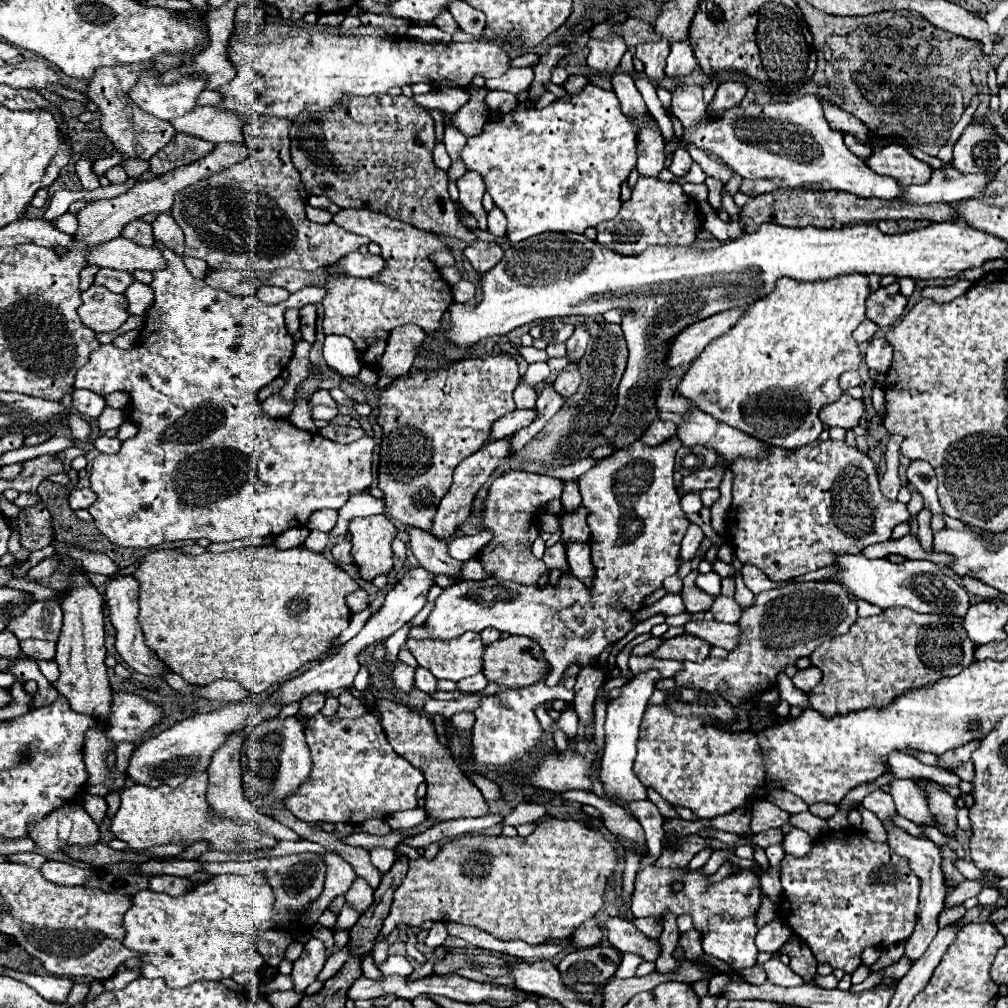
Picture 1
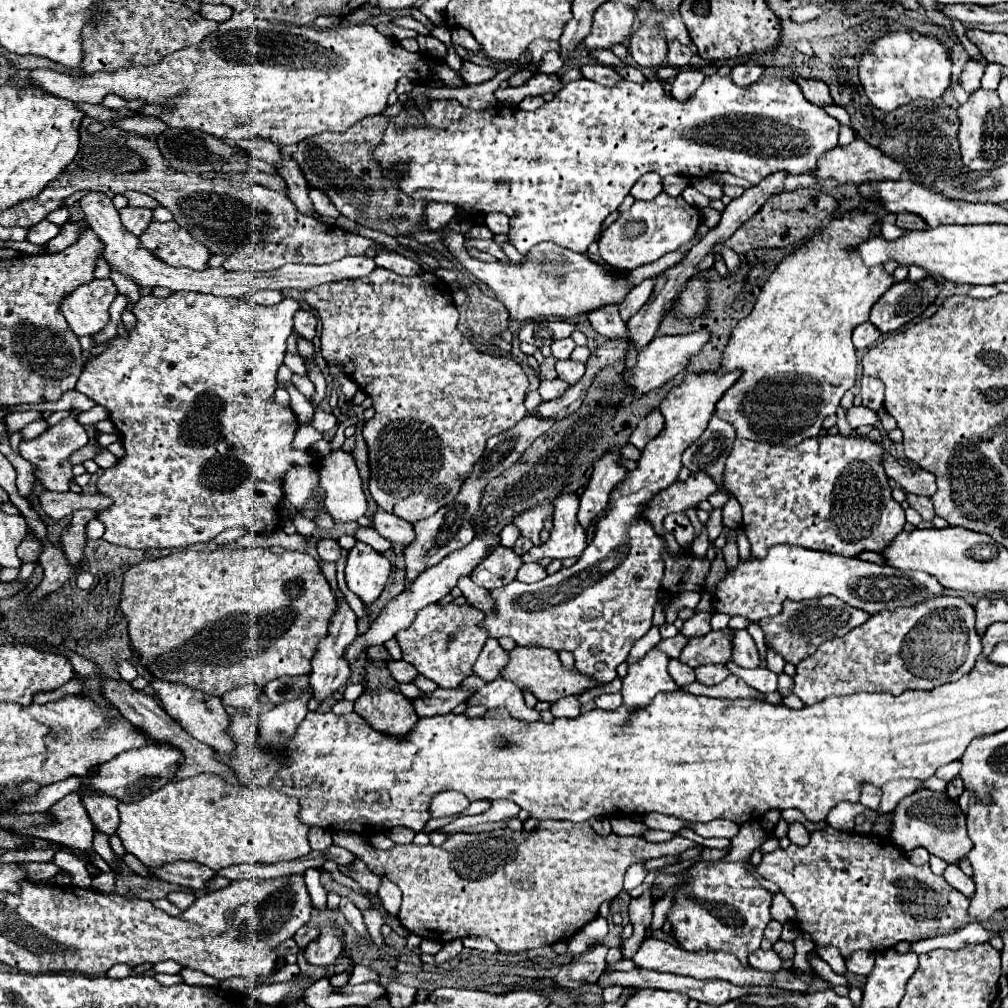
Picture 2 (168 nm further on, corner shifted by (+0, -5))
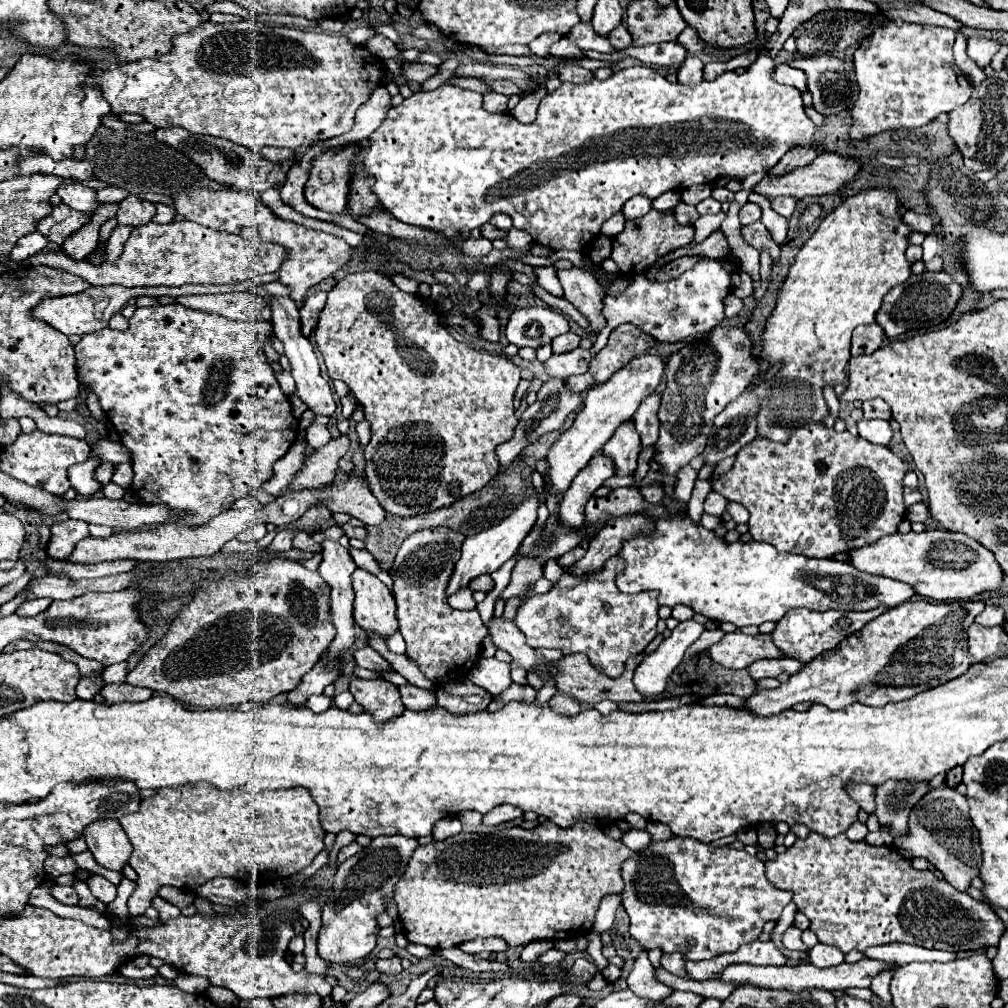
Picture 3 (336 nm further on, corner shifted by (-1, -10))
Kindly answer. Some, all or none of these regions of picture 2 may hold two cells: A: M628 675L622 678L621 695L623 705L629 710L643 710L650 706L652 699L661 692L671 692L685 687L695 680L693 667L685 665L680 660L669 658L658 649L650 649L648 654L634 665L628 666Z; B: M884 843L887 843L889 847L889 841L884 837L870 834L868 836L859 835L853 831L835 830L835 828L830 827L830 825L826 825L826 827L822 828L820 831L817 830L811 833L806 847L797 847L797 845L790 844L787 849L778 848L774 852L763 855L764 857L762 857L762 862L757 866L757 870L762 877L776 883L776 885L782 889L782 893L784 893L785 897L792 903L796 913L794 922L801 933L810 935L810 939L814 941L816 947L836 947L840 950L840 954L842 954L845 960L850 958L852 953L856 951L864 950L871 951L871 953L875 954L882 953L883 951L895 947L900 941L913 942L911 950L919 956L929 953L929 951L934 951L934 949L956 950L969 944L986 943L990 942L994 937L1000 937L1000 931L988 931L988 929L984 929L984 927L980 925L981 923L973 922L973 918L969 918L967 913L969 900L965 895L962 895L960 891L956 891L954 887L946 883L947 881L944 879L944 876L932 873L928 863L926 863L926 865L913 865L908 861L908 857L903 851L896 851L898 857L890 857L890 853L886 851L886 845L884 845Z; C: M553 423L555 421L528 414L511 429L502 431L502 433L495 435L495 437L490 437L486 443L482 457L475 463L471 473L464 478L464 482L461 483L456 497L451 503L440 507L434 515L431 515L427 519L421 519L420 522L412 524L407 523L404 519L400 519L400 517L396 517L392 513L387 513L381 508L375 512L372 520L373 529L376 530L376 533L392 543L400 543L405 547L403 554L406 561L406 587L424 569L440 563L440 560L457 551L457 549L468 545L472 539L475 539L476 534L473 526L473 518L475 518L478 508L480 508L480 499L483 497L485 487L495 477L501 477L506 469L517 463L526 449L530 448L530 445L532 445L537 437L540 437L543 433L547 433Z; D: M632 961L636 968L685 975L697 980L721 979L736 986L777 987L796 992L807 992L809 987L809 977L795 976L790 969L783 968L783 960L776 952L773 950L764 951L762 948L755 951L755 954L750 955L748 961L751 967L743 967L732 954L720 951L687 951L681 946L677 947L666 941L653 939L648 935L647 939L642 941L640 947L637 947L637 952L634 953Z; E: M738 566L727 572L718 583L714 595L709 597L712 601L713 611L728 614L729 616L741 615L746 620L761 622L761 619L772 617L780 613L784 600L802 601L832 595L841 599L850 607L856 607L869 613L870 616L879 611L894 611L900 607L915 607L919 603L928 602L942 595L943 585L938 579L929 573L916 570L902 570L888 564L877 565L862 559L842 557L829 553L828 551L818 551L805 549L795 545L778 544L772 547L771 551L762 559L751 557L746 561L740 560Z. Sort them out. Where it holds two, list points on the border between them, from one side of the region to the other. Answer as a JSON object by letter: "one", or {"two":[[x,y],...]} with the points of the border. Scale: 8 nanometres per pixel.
{"A":{"two":[[670,658],[667,663],[667,672],[681,687]]},"B":{"two":[[972,922],[968,922],[952,931],[935,934],[913,942]]},"C":{"two":[[413,524],[415,539],[404,546]]},"D":{"two":[[751,967],[768,973],[774,973],[782,968]]},"E":"one"}

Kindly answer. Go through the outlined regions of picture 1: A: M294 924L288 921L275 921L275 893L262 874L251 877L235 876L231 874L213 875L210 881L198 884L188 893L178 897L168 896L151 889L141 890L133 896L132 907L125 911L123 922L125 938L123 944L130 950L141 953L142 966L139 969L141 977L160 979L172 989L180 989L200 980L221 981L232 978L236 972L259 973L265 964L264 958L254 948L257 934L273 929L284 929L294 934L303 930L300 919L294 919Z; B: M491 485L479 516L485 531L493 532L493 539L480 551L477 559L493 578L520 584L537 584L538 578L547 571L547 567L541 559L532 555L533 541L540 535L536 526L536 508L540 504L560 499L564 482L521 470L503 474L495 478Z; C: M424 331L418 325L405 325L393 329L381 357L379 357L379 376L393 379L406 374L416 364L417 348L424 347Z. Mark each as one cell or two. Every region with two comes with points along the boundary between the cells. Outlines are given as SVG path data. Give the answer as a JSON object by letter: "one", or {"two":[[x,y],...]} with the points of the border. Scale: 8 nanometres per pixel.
{"A":"one","B":"one","C":"one"}

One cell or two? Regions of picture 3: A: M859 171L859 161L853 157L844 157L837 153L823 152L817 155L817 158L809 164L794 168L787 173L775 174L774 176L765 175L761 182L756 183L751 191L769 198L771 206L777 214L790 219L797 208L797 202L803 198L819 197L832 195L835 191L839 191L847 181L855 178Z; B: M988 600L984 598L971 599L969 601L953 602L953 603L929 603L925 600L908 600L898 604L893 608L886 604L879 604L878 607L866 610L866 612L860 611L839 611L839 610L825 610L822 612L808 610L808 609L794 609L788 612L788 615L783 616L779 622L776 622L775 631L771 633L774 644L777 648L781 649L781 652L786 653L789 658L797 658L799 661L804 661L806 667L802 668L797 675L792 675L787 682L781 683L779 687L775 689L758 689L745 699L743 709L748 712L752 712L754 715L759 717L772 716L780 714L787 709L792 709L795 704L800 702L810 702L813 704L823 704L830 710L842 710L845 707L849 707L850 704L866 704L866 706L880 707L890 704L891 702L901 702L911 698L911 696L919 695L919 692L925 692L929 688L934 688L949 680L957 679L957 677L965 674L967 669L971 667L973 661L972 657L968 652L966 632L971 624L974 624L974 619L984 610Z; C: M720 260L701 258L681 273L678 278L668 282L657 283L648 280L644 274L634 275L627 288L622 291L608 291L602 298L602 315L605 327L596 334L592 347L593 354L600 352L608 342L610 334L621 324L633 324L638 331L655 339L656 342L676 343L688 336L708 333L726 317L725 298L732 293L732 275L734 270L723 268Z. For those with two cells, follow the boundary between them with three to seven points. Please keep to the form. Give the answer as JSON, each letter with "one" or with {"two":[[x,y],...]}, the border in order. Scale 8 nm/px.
{"A":{"two":[[799,199],[787,195],[777,196],[770,200]]},"B":{"two":[[890,609],[870,619],[834,647],[823,651],[806,663]]},"C":"one"}

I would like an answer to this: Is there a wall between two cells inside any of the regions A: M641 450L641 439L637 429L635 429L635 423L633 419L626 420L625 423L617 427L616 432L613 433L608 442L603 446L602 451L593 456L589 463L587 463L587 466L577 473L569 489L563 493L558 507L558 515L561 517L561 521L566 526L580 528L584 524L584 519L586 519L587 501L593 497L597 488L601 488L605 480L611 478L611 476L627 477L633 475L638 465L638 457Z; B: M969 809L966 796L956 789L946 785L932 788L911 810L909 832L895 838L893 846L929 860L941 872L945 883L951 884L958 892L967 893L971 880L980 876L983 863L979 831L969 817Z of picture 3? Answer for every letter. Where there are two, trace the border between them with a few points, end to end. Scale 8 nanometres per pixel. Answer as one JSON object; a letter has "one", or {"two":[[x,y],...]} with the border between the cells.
{"A":{"two":[[601,452],[608,455],[614,462],[618,474]]},"B":"one"}

